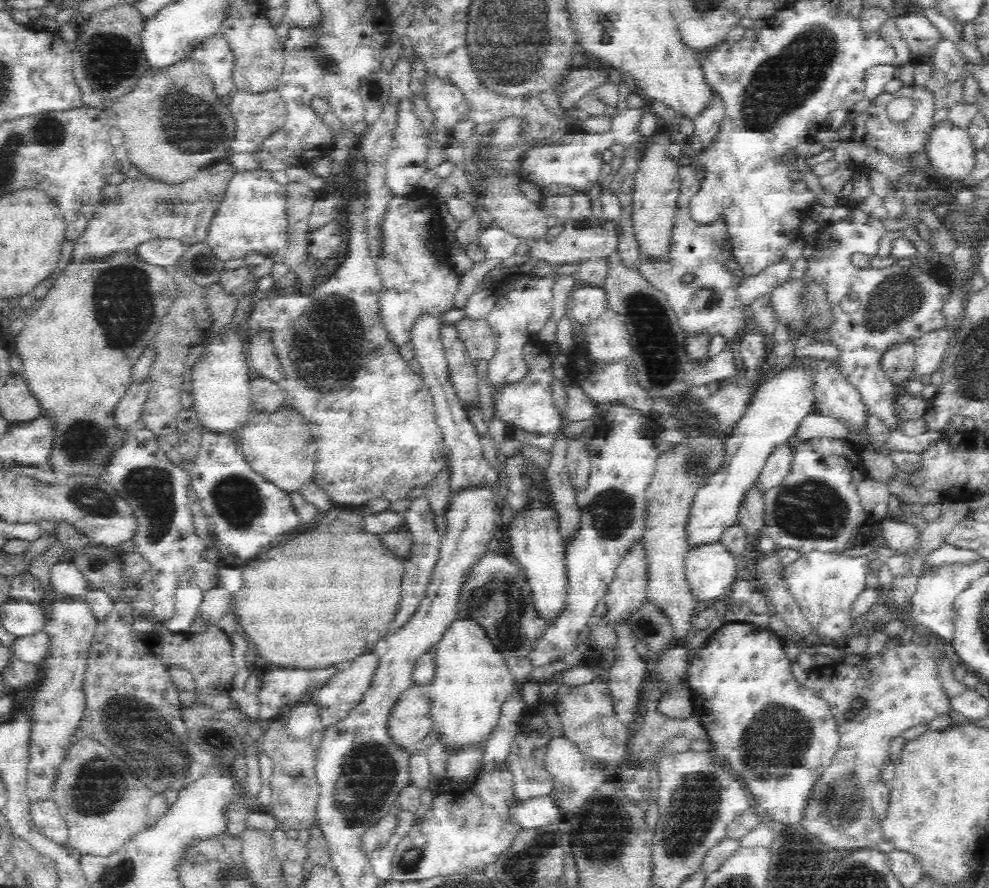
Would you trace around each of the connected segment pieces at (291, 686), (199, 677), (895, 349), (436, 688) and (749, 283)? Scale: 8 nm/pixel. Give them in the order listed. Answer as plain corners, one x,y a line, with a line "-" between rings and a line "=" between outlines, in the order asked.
339,668
322,670
277,669
264,673
262,686
256,693
259,703
259,718
268,723
280,715
280,710
299,702
309,692
324,687
330,678
339,672
=
218,625
209,626
204,632
172,633
165,626
160,629
161,659
168,667
181,666
194,677
196,690
209,696
230,694
234,684
237,668
232,656
230,637
218,628
=
915,342
892,346
881,361
881,367
892,383
906,385
914,374
=
456,619
442,635
432,650
437,660
434,681
426,685
424,693
430,701
431,720
438,726
438,742
444,745
444,751
449,756
470,746
482,746
490,740
492,732
500,720
502,706
509,695
516,690
516,681
506,666
504,657
490,643
484,629
478,627
470,619
=
782,256
777,264
768,266
757,276
743,276
737,289
740,304
747,308
754,300
758,300
761,296
782,286
784,282
790,279
793,264
794,262
790,263

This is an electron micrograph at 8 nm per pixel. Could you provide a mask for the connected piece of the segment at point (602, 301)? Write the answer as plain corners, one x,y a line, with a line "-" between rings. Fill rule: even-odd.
582,286
572,292
572,304
569,309
574,322
587,325
597,319
607,309
606,291
594,286

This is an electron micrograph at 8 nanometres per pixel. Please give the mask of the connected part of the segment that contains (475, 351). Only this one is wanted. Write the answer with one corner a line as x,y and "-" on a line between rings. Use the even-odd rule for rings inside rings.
464,317
455,325
458,337
467,349
467,354
472,360
478,360
482,367
486,367
498,352
498,341
496,341
488,321

